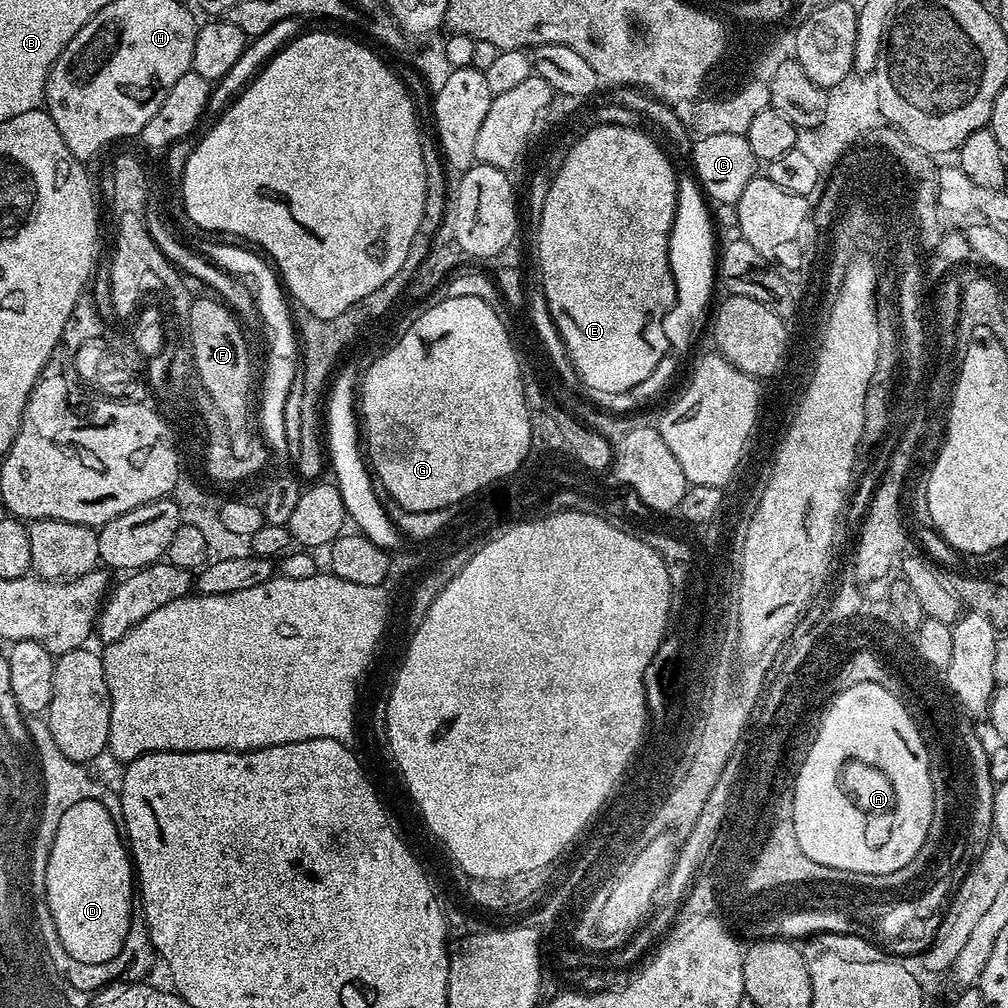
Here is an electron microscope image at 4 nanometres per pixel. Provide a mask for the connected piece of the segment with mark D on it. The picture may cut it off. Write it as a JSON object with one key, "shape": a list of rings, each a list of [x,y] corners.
{"shape":[[[82,806],[77,810],[73,809],[69,816],[64,816],[64,825],[62,830],[56,835],[56,848],[52,848],[52,864],[48,864],[48,885],[44,888],[48,892],[45,900],[52,900],[52,912],[56,912],[56,929],[58,938],[65,947],[66,953],[71,958],[76,958],[78,962],[87,962],[87,960],[105,960],[116,955],[116,948],[120,948],[120,940],[124,940],[124,924],[128,924],[128,887],[134,883],[134,865],[131,859],[126,858],[126,848],[123,843],[116,844],[116,834],[118,828],[114,822],[106,822],[104,808],[98,806]]]}

